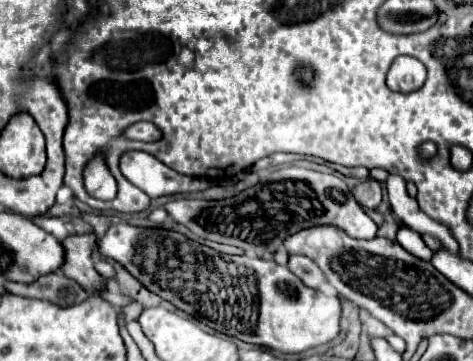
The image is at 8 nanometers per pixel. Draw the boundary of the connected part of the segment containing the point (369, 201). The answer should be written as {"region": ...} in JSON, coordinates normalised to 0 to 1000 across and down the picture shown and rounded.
{"region":[[[778,493],[778,499],[765,499],[748,526],[744,526],[748,548],[757,554],[761,571],[770,576],[799,576],[803,560],[808,560],[808,515],[803,504]]]}

